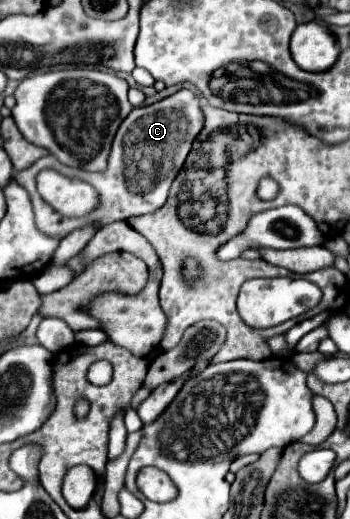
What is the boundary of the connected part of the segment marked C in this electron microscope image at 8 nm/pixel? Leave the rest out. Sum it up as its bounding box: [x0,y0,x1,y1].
[17,88,205,238]

